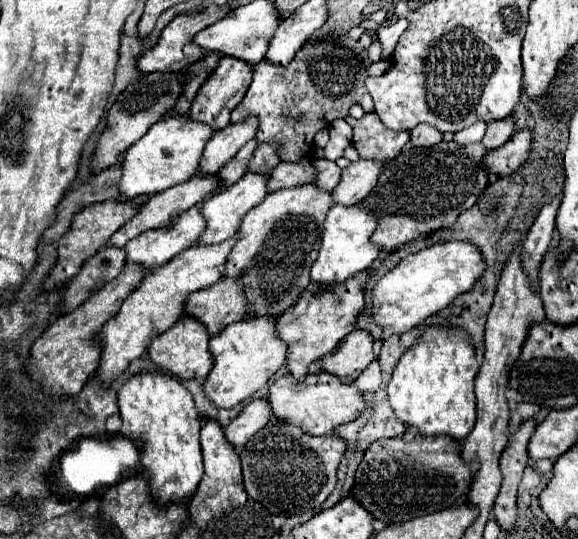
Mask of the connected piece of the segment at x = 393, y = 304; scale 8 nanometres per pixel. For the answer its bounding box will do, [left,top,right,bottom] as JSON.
[372,240,486,334]

